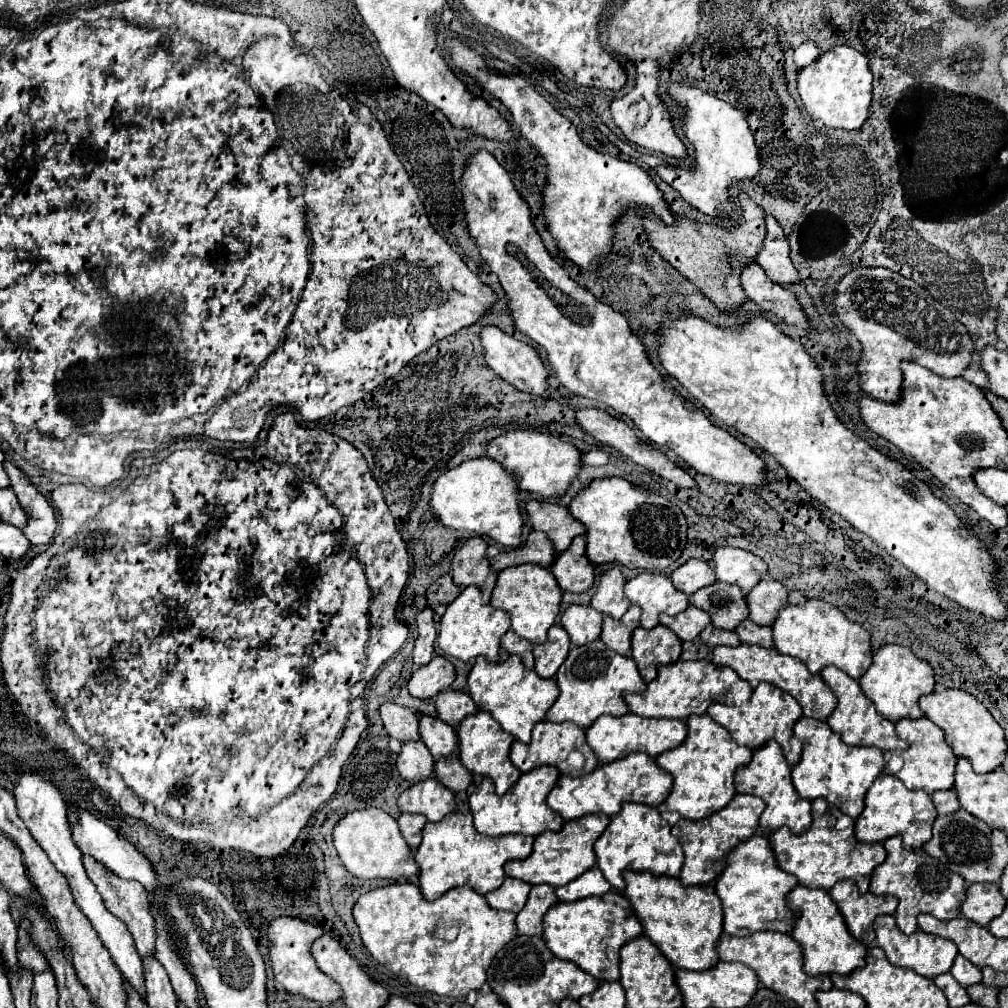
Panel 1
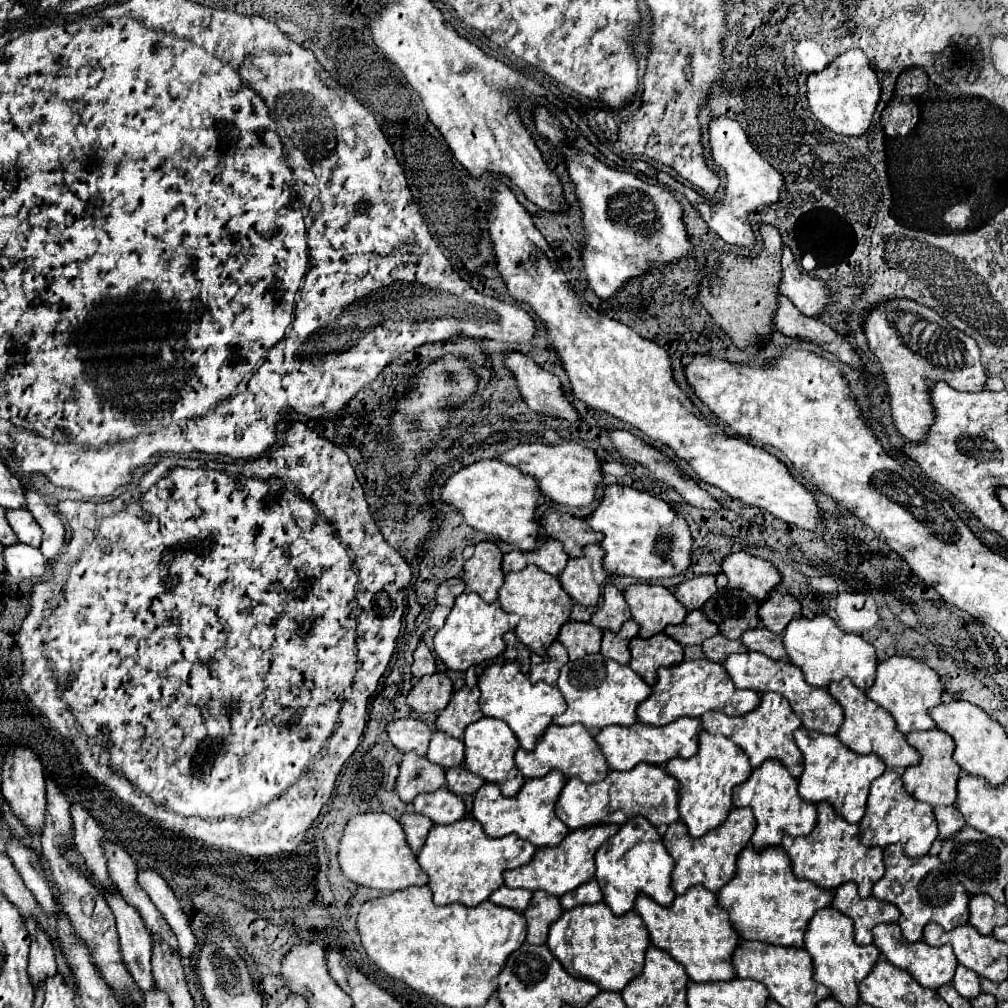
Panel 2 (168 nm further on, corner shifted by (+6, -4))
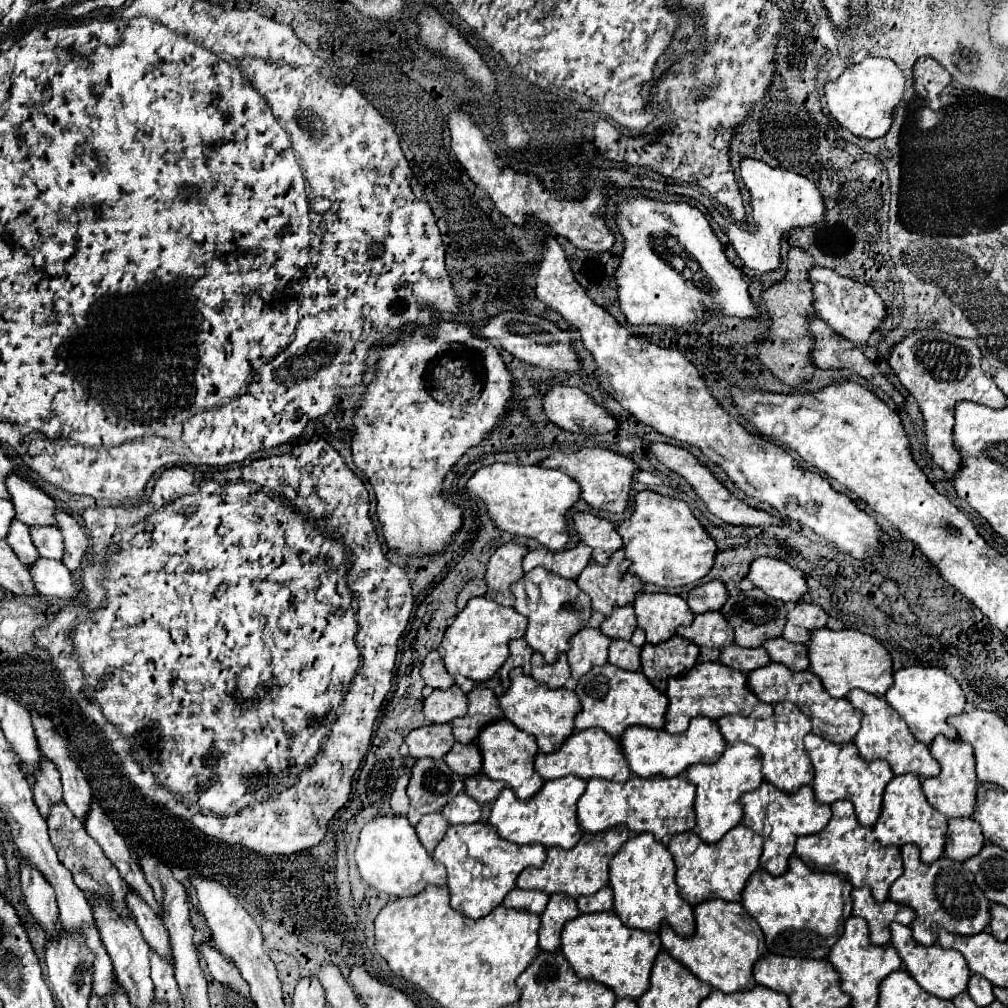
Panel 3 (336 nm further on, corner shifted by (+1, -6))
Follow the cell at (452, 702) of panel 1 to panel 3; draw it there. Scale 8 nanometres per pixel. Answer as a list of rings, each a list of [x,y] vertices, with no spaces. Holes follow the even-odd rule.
[[[475,687],[467,697],[469,697],[467,715],[451,723],[455,741],[459,743],[473,743],[489,723],[495,723],[505,717],[499,707],[499,699],[491,689]]]

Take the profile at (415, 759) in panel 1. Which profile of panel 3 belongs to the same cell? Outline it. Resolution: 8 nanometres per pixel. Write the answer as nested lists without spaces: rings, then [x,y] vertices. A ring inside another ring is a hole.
[[[419,759],[413,765],[413,775],[407,785],[411,801],[407,819],[415,827],[423,815],[441,811],[465,787],[461,775],[453,773],[443,759]]]

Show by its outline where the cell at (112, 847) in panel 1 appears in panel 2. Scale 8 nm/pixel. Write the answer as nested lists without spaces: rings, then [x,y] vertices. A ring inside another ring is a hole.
[[[138,867],[138,883],[148,893],[152,903],[162,911],[162,915],[166,917],[168,925],[172,927],[174,935],[178,937],[180,955],[192,957],[192,953],[196,951],[196,937],[190,931],[188,917],[182,913],[168,883],[158,873],[154,873],[152,869],[146,869],[146,867]]]

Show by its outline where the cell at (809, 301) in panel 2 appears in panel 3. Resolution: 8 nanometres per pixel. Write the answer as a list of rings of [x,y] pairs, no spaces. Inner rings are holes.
[[[815,267],[809,273],[809,279],[813,281],[813,295],[815,295],[815,311],[817,311],[817,315],[829,327],[833,327],[839,335],[849,339],[855,347],[867,345],[871,333],[877,331],[881,321],[885,321],[885,317],[887,317],[885,303],[875,293],[875,289],[865,285],[865,283],[859,283],[855,279],[841,277],[835,271],[825,269],[825,267]]]

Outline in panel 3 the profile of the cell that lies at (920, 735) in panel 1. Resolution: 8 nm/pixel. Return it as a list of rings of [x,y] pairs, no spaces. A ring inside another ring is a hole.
[[[939,735],[935,743],[931,743],[931,753],[941,765],[941,775],[923,781],[923,791],[931,807],[943,813],[947,819],[951,817],[971,817],[977,803],[977,777],[975,777],[975,753],[969,743],[949,741]]]

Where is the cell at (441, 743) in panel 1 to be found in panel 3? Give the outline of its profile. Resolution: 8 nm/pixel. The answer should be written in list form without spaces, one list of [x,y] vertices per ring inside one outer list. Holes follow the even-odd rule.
[[[455,743],[455,747],[445,755],[445,763],[461,777],[471,777],[471,775],[481,773],[483,757],[475,743],[471,743],[471,745]]]

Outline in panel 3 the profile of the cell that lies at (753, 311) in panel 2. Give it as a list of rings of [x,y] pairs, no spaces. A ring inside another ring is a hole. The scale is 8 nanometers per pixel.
[[[793,247],[789,251],[787,265],[789,265],[789,271],[785,281],[775,283],[771,289],[763,293],[765,307],[771,317],[771,329],[769,329],[767,341],[757,345],[757,351],[759,351],[761,363],[765,363],[765,367],[771,369],[775,377],[779,377],[783,383],[791,387],[801,387],[813,377],[813,371],[815,371],[815,363],[811,357],[815,343],[809,331],[809,321],[817,317],[813,309],[813,283],[809,281],[809,271],[815,267],[815,261],[803,249]]]

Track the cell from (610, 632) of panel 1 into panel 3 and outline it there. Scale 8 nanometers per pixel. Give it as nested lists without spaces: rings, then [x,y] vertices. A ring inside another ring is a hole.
[[[635,629],[633,637],[629,641],[621,641],[621,639],[615,639],[609,647],[609,663],[611,665],[617,665],[625,671],[639,671],[641,663],[639,663],[639,653],[641,653],[641,647],[645,645],[645,633],[643,629]]]

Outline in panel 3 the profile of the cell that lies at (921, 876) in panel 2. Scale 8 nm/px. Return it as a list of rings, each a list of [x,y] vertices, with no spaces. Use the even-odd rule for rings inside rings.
[[[903,845],[901,855],[903,855],[903,875],[891,885],[889,899],[915,909],[917,919],[911,923],[911,929],[913,937],[921,945],[933,945],[937,941],[939,929],[947,929],[949,933],[957,935],[975,935],[989,927],[991,923],[989,899],[975,883],[961,879],[961,875],[953,869],[963,867],[963,863],[941,857],[935,863],[925,865],[919,859],[917,845]]]

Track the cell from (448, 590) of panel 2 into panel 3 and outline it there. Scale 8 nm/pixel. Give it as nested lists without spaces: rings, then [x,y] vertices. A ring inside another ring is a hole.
[[[477,577],[477,579],[469,581],[469,583],[463,587],[463,591],[461,591],[459,597],[457,597],[457,607],[463,609],[471,597],[479,597],[479,595],[485,595],[485,593],[487,593],[485,579],[483,579],[483,577]]]

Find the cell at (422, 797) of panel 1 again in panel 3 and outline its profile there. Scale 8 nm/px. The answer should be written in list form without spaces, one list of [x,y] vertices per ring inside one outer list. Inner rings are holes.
[[[463,793],[463,795],[457,795],[451,803],[447,803],[447,807],[443,807],[441,813],[451,825],[477,823],[481,819],[481,805]]]

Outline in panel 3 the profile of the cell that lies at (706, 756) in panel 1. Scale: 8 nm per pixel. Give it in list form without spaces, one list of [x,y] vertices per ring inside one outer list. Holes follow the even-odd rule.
[[[735,743],[735,745],[727,745],[723,757],[717,763],[711,763],[711,765],[697,763],[685,771],[685,777],[697,785],[695,831],[703,841],[717,843],[729,829],[741,823],[741,817],[743,817],[741,795],[747,791],[755,791],[763,783],[761,763],[763,763],[761,755],[755,747],[745,743]]]

